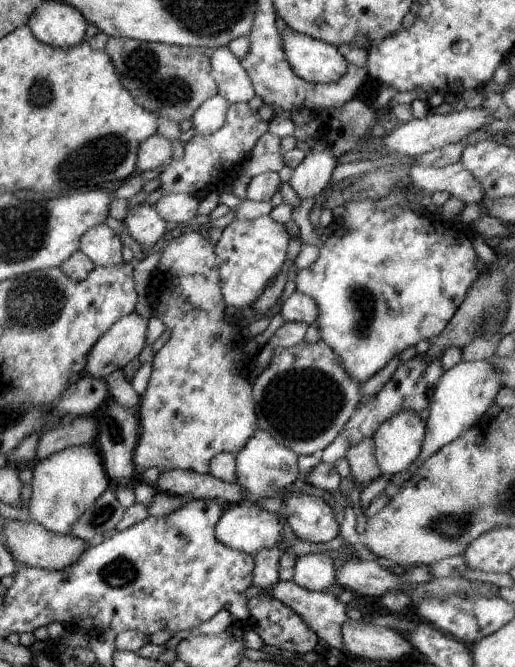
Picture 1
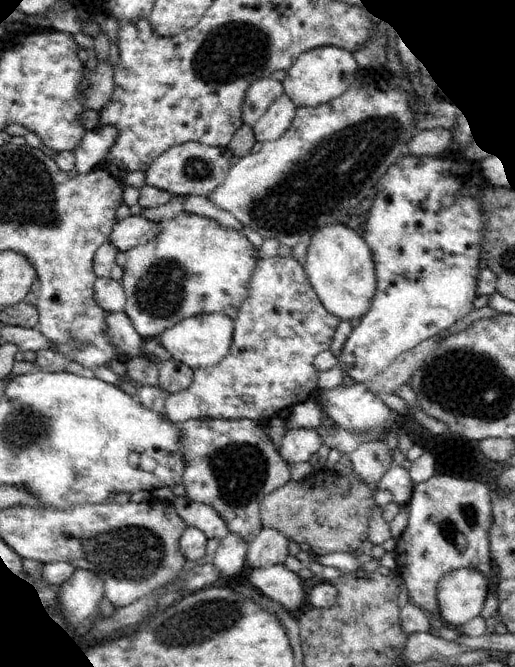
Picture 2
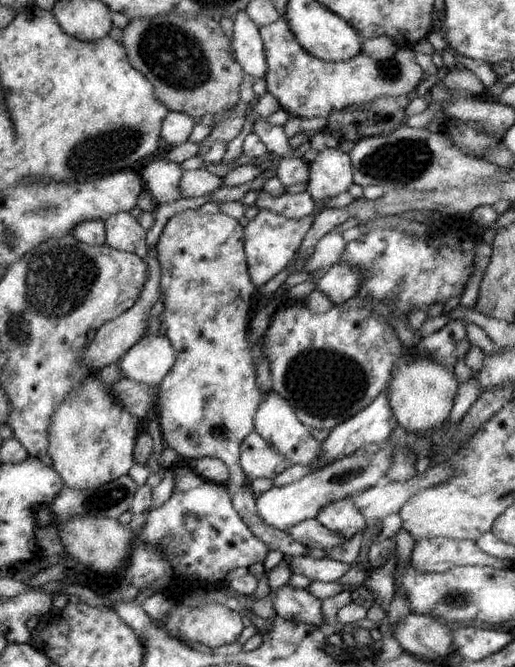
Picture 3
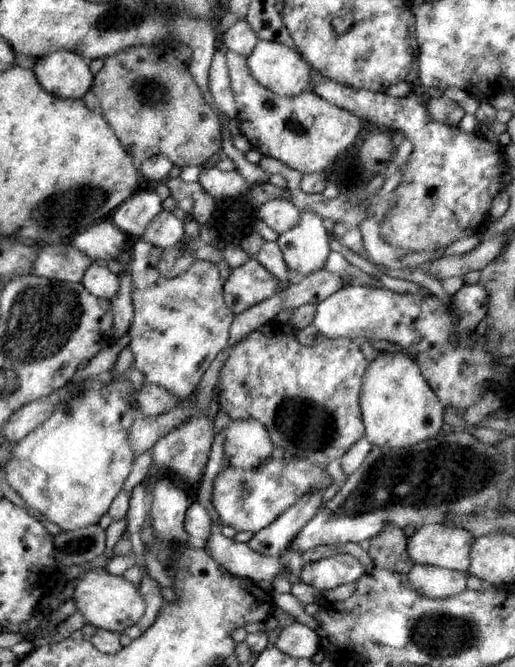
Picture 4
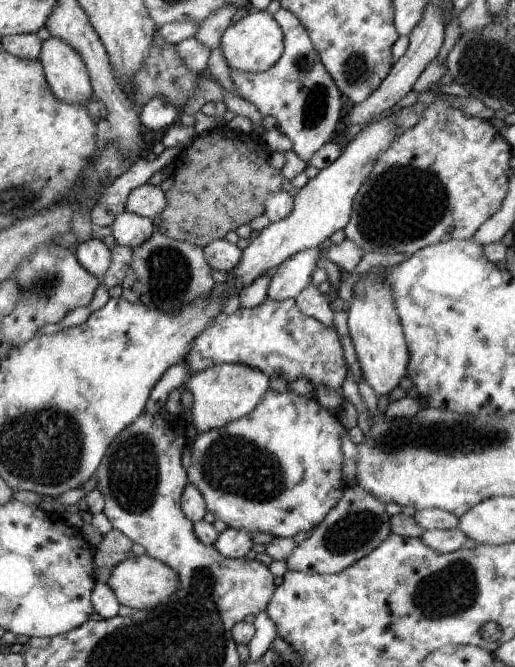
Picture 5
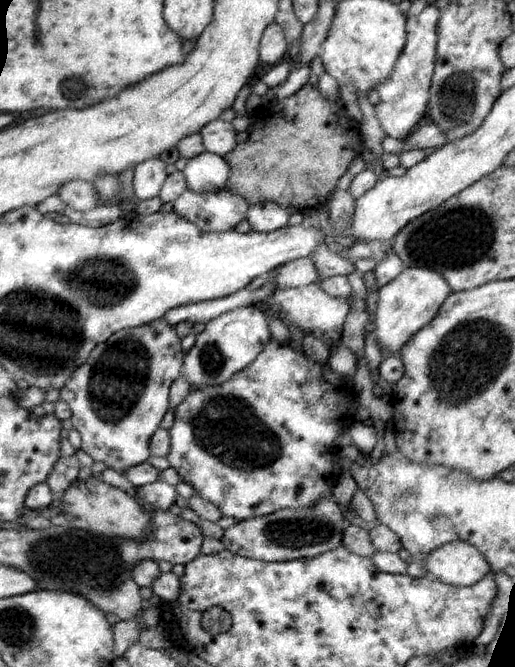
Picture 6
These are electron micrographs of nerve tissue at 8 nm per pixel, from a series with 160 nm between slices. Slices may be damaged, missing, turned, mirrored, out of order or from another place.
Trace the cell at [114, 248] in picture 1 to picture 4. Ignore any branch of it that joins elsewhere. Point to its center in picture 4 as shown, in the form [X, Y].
[98, 280]

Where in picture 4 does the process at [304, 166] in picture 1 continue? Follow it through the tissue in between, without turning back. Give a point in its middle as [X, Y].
[304, 249]

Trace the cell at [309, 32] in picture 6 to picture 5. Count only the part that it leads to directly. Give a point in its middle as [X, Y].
[210, 31]

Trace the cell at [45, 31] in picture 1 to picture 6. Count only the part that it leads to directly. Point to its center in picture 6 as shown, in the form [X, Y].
[188, 5]

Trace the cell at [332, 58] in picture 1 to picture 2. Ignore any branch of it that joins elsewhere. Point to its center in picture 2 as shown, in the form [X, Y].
[460, 595]

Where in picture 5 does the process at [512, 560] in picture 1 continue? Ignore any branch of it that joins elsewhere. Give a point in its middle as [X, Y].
[498, 520]

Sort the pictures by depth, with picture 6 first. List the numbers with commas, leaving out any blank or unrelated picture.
6, 5, 2, 4, 3, 1

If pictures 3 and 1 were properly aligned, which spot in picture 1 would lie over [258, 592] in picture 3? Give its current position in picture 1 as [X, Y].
[238, 611]

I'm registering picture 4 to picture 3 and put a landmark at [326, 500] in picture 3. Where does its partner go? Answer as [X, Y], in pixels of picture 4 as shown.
[310, 543]

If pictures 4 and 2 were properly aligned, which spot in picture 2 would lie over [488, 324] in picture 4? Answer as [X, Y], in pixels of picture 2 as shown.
[458, 252]

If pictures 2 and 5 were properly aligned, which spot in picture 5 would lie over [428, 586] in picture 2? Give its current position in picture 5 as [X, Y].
[241, 69]

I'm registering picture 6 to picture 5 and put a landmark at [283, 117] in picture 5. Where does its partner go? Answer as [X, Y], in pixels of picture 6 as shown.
[376, 110]

